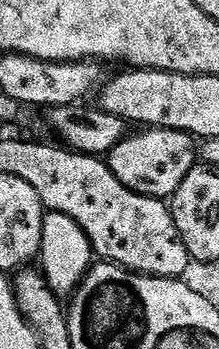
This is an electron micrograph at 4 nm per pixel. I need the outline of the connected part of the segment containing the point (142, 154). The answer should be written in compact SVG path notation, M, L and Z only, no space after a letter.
M150 128L137 130L134 134L126 135L115 150L107 157L109 169L127 186L127 190L135 190L135 194L150 196L156 200L168 201L183 186L183 178L191 174L191 170L199 163L199 144L194 137L179 130L166 128Z

